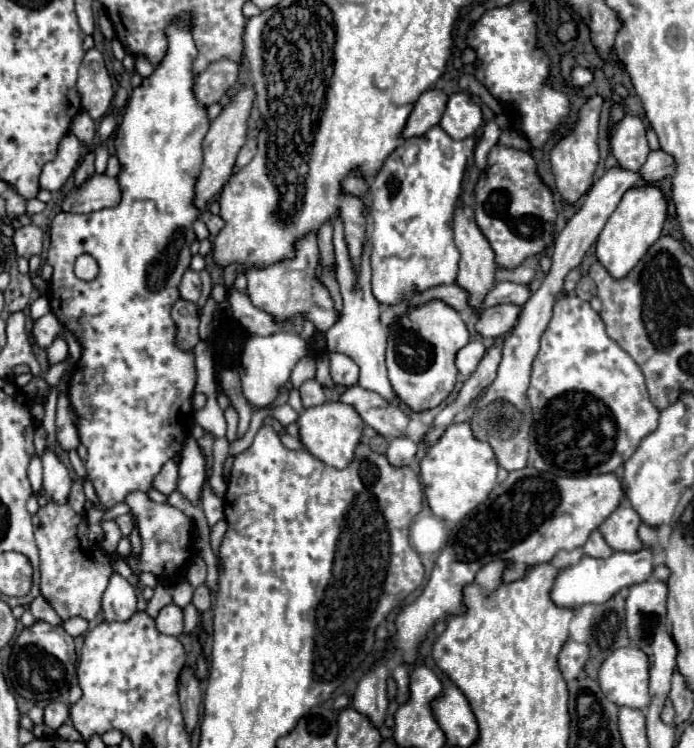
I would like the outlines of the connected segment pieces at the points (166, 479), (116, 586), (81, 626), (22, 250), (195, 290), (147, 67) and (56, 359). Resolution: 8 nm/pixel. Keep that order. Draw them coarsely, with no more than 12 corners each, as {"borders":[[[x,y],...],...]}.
{"borders":[[[179,455],[163,465],[153,487],[163,495],[177,489]],[[119,573],[103,593],[107,621],[137,613],[137,593]],[[73,617],[63,623],[71,637],[79,637],[87,631],[89,621]],[[27,225],[13,235],[19,257],[41,255],[43,231]],[[185,271],[179,285],[183,299],[197,303],[201,293],[199,275]],[[135,57],[135,69],[141,77],[149,77],[154,67],[145,57]],[[59,336],[46,350],[50,365],[68,356],[67,342]]]}

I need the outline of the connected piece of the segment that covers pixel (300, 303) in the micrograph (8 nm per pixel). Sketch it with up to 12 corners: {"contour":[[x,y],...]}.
{"contour":[[315,233],[289,261],[245,269],[247,295],[277,319],[303,313],[327,331],[339,313],[323,283]]}

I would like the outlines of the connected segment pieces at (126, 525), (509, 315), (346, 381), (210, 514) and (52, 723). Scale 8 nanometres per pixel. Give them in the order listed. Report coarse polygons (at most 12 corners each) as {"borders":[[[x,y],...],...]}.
{"borders":[[[119,515],[117,521],[121,533],[129,537],[135,523],[133,515]],[[495,305],[479,313],[481,337],[505,335],[519,317],[519,305]],[[345,353],[329,357],[333,381],[343,387],[357,385],[357,363]],[[203,487],[201,507],[209,525],[223,519],[223,499]],[[65,703],[45,705],[45,725],[57,731],[69,719]]]}

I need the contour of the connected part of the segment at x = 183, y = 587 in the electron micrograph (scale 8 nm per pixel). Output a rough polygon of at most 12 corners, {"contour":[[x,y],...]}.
{"contour":[[187,581],[175,587],[173,603],[179,607],[191,601],[193,587]]}

